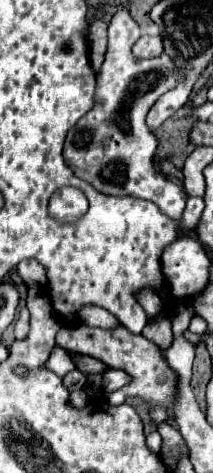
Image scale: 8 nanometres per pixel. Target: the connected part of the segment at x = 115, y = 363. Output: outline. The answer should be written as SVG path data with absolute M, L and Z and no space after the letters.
M123 325L115 329L95 329L95 327L65 327L57 333L57 345L69 351L79 351L85 355L91 355L95 359L101 359L111 369L123 369L127 371L133 381L125 389L119 389L115 393L107 395L109 405L121 405L127 395L139 395L149 401L151 405L151 417L155 423L165 421L165 417L171 411L171 401L175 395L175 373L169 369L163 353L155 343L151 343L145 337L129 333Z

